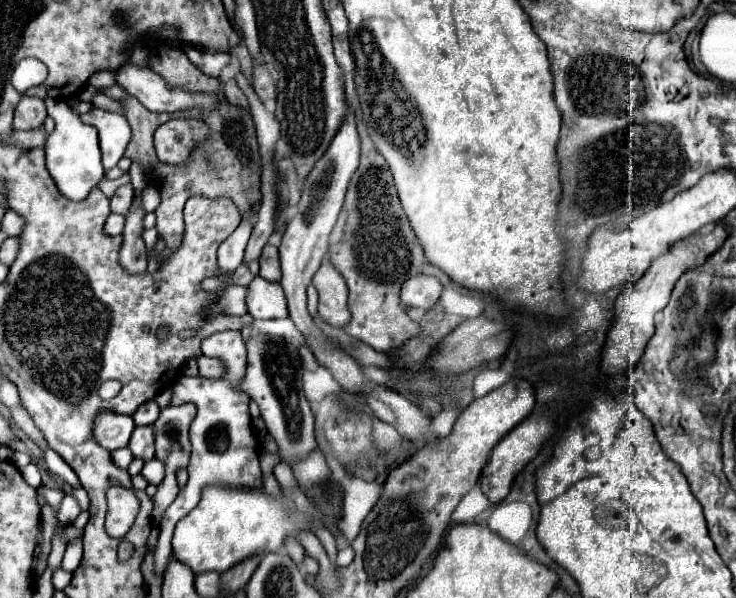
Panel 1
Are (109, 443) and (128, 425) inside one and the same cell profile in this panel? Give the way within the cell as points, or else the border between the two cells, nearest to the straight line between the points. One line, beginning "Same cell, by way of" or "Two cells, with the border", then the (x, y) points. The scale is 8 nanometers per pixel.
Same cell, by way of (116, 443)

